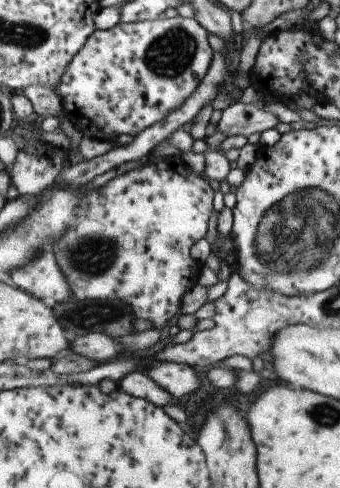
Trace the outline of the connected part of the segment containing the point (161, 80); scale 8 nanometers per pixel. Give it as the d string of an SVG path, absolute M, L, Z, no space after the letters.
M179 17L156 18L133 23L116 23L106 30L96 30L70 60L53 90L60 99L63 116L68 118L84 137L114 140L117 136L134 136L148 125L160 122L196 87L206 74L212 51L206 41L207 32L196 19Z

